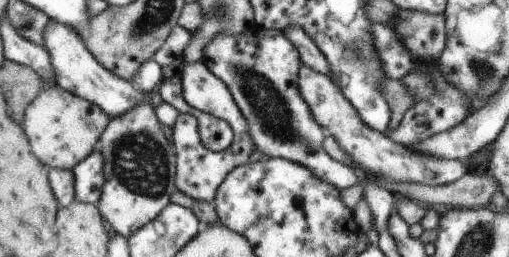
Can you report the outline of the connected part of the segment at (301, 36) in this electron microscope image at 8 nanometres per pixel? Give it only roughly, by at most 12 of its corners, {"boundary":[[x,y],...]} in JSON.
{"boundary":[[298,25],[281,32],[306,66],[332,78],[325,56]]}

